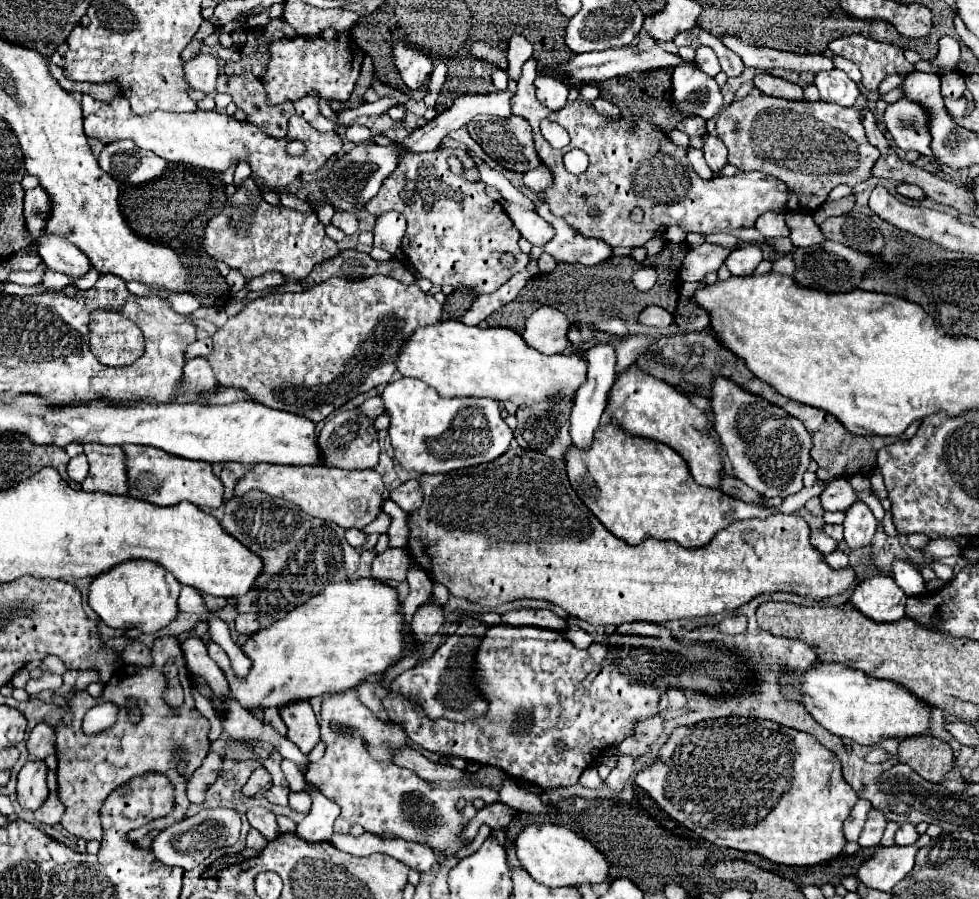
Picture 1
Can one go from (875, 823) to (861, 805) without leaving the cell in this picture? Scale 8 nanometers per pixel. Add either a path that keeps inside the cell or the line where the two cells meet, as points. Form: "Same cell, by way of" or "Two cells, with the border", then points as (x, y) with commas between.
Two cells, with the border (857, 842), (858, 838), (860, 837), (860, 834), (862, 833), (863, 827), (865, 826), (865, 821), (868, 812), (870, 812), (870, 810), (873, 807)

